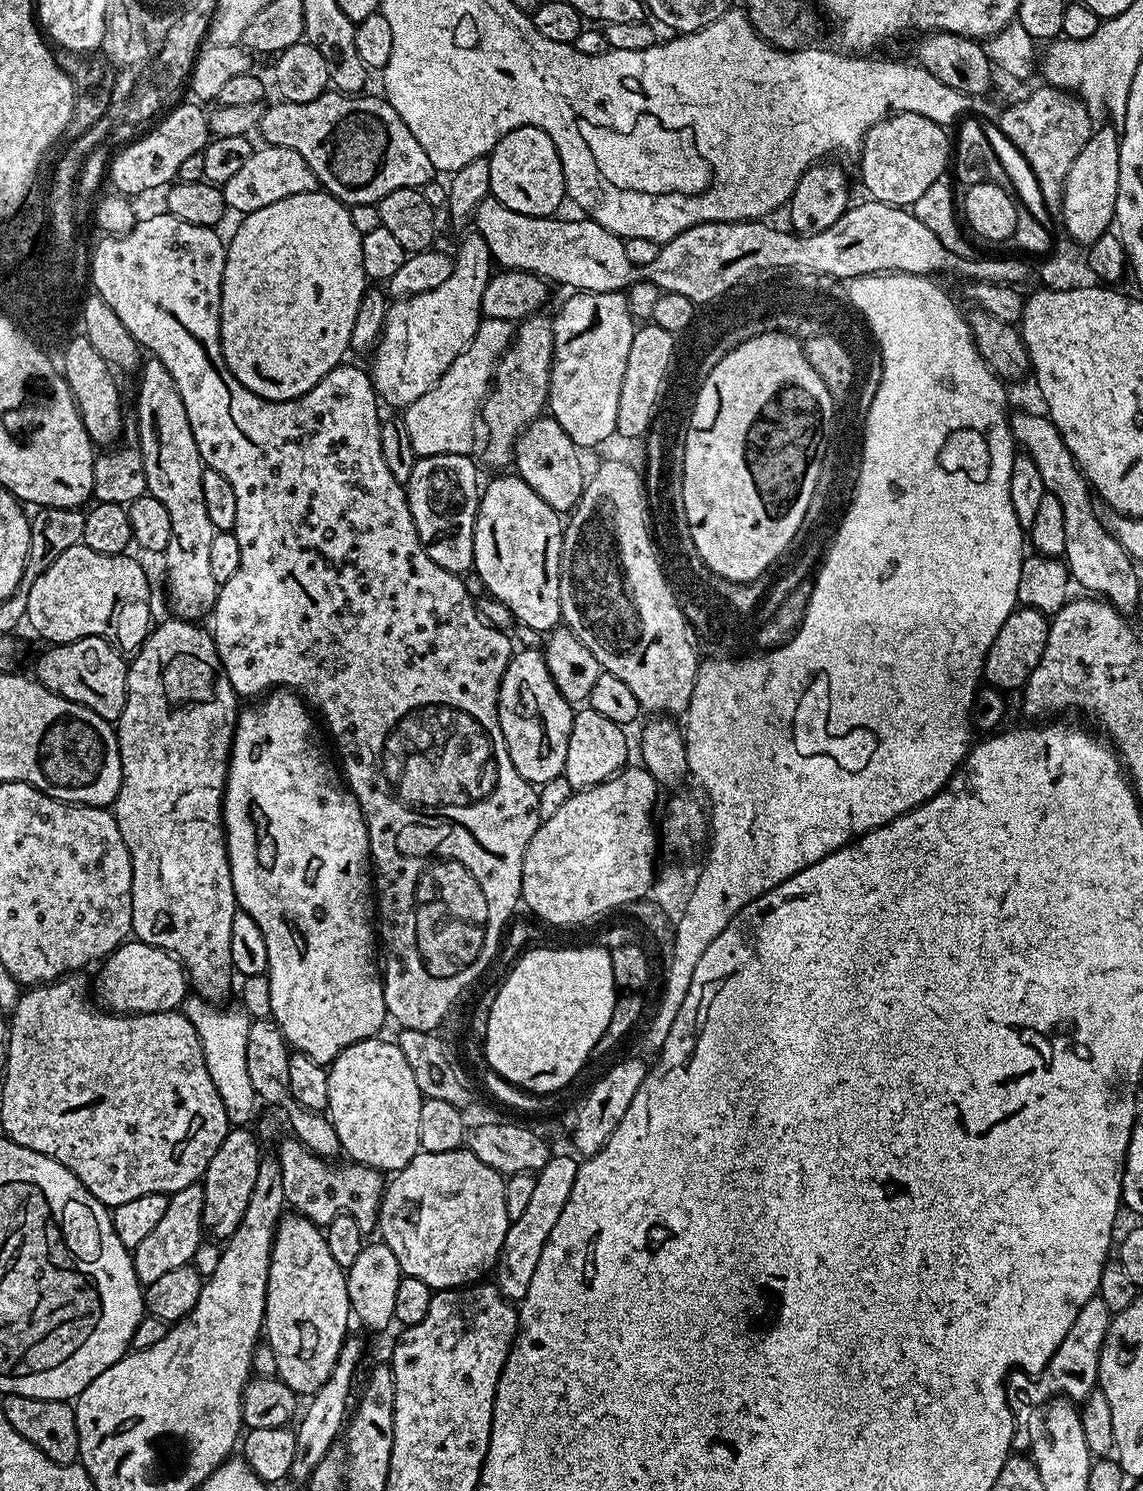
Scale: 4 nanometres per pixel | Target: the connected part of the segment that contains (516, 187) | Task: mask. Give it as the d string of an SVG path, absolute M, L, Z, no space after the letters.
M522 126L510 130L492 149L487 157L490 166L491 195L518 214L551 217L560 203L565 203L564 171L558 150L542 130Z

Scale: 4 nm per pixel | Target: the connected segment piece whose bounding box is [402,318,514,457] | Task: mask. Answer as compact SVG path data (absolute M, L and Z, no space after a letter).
M487 318L481 319L478 330L474 334L474 338L468 344L466 350L462 350L462 354L458 354L458 358L454 358L454 362L450 366L450 370L446 370L446 374L442 374L442 378L432 387L426 394L422 394L422 398L418 398L418 402L408 405L403 409L402 419L406 422L406 430L410 430L410 446L416 451L417 457L433 456L434 454L462 454L469 455L473 450L472 447L476 444L476 424L478 428L478 413L481 411L484 403L484 397L488 395L488 389L492 386L492 378L496 370L496 365L500 362L500 357L504 355L504 351L512 342L514 335L514 324L511 320L490 320Z

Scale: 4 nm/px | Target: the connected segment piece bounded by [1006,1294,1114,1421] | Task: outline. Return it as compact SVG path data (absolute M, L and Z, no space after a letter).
M1097 1294L1078 1310L1078 1318L1074 1318L1074 1326L1062 1338L1062 1346L1054 1350L1047 1366L1035 1377L1033 1384L1019 1384L1015 1378L1007 1381L1008 1403L1015 1406L1014 1416L1017 1421L1024 1420L1031 1414L1032 1408L1028 1404L1040 1404L1053 1398L1063 1398L1071 1402L1083 1402L1088 1399L1092 1391L1098 1388L1100 1378L1100 1355L1106 1338L1106 1330L1110 1326L1114 1313L1102 1302Z

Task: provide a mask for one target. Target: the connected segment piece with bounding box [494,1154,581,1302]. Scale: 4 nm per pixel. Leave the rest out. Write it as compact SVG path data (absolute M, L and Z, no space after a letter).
M549 1155L546 1166L535 1173L533 1180L536 1181L528 1192L524 1209L517 1216L515 1213L508 1225L500 1257L496 1259L494 1283L509 1302L519 1302L526 1298L526 1290L530 1290L530 1278L534 1278L538 1258L542 1258L542 1246L546 1246L546 1238L550 1238L550 1230L554 1230L558 1222L558 1214L562 1214L570 1198L570 1190L574 1190L574 1178L578 1178L581 1161L575 1155L572 1156Z

